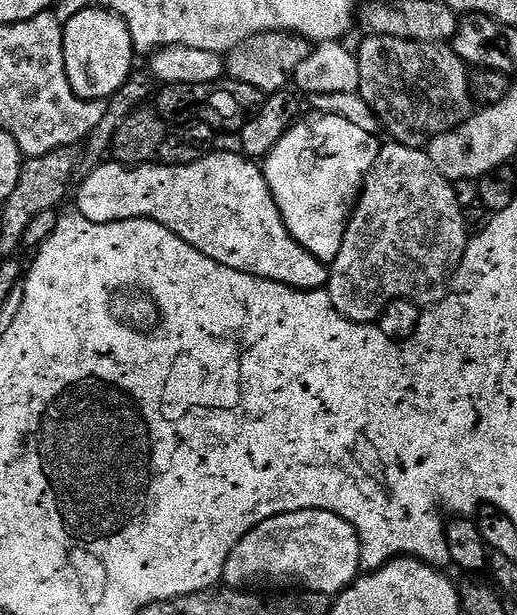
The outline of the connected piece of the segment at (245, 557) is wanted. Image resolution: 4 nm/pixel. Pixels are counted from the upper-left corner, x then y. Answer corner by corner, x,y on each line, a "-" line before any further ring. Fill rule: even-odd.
297,511
272,517
244,536
227,563
223,578
225,586
246,589
251,586
249,583
270,583
273,579
282,583
286,575
291,575
298,582
295,584
301,585
305,590
334,597
359,578
358,566
361,563
364,563
362,540
352,524
331,511

